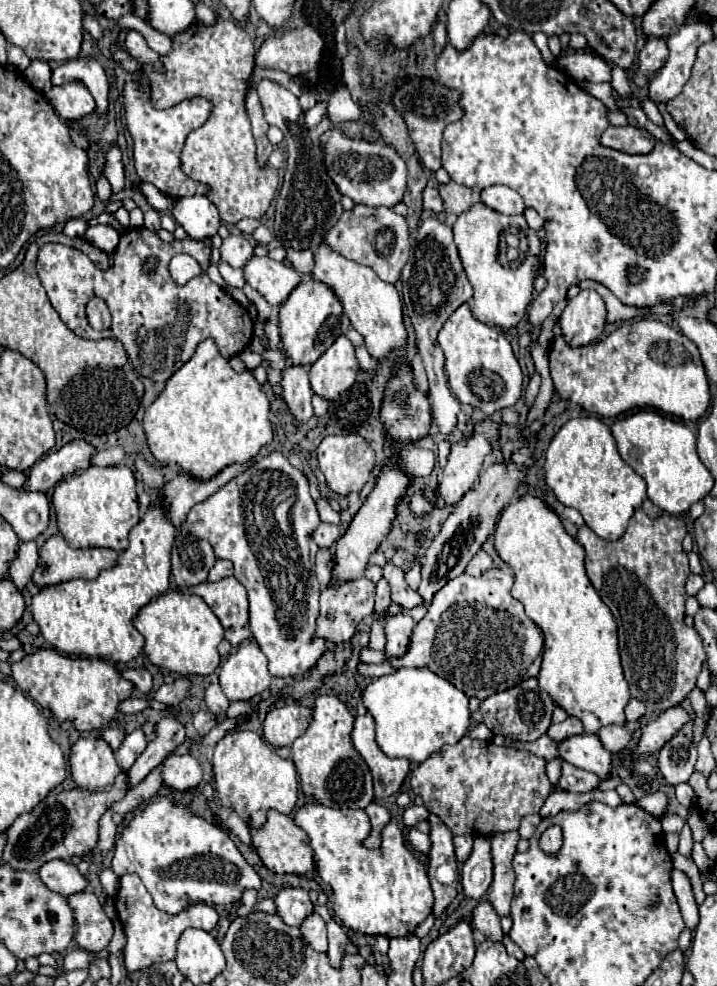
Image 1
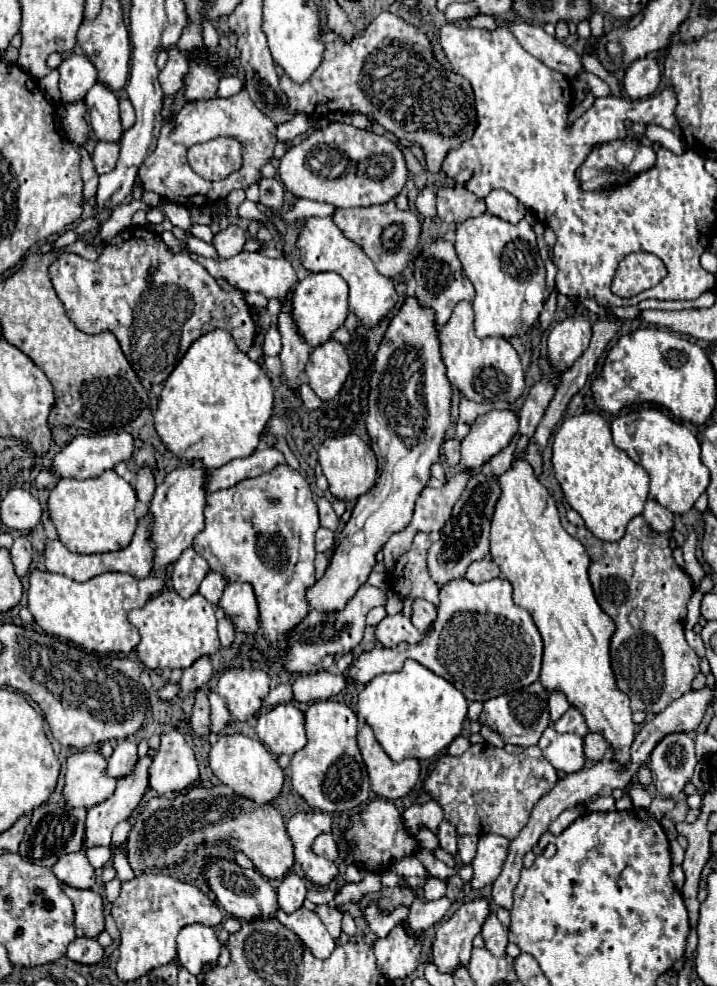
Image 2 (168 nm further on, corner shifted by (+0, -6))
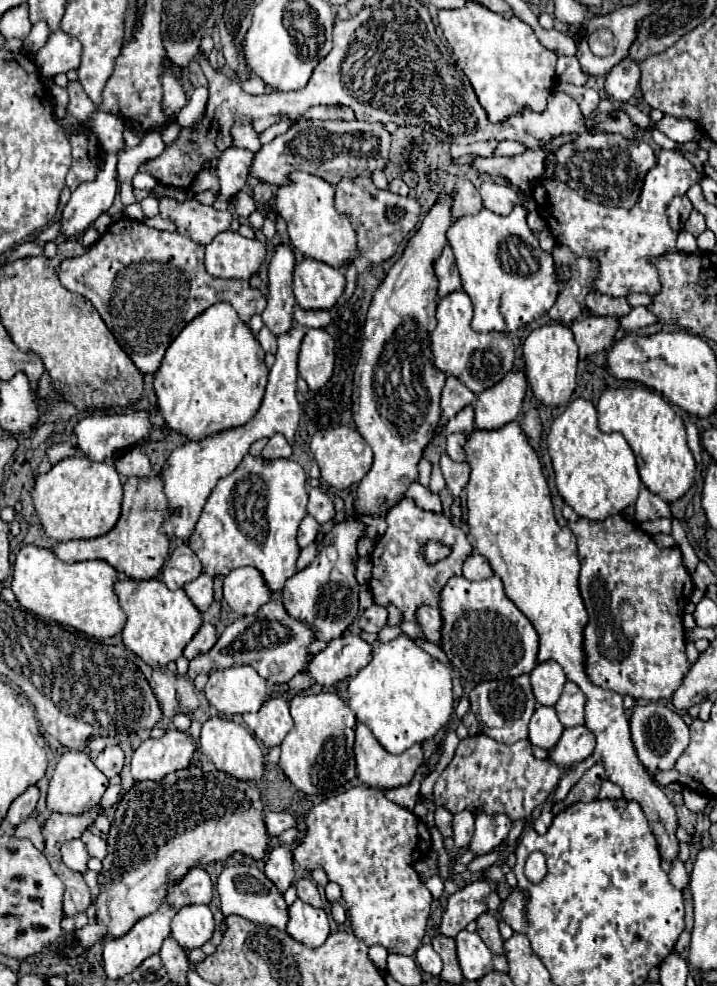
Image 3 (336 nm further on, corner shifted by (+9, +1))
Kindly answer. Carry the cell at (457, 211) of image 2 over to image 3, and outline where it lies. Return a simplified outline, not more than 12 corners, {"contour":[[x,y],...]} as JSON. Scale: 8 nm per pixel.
{"contour":[[430,173],[452,195],[454,219],[484,209],[478,189],[466,177]]}

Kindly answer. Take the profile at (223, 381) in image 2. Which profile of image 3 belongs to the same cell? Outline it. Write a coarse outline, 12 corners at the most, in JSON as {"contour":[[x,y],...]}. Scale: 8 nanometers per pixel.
{"contour":[[214,303],[170,343],[154,389],[188,439],[244,425],[264,349]]}

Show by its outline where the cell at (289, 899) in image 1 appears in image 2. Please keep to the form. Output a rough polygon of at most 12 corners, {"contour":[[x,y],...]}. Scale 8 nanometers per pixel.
{"contour":[[287,874],[277,888],[279,908],[293,914],[305,902],[307,886]]}

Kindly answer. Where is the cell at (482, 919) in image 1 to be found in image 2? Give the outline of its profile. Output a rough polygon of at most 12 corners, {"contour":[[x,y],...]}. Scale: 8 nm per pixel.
{"contour":[[489,914],[481,936],[485,948],[503,956],[507,948],[507,928],[495,914]]}

